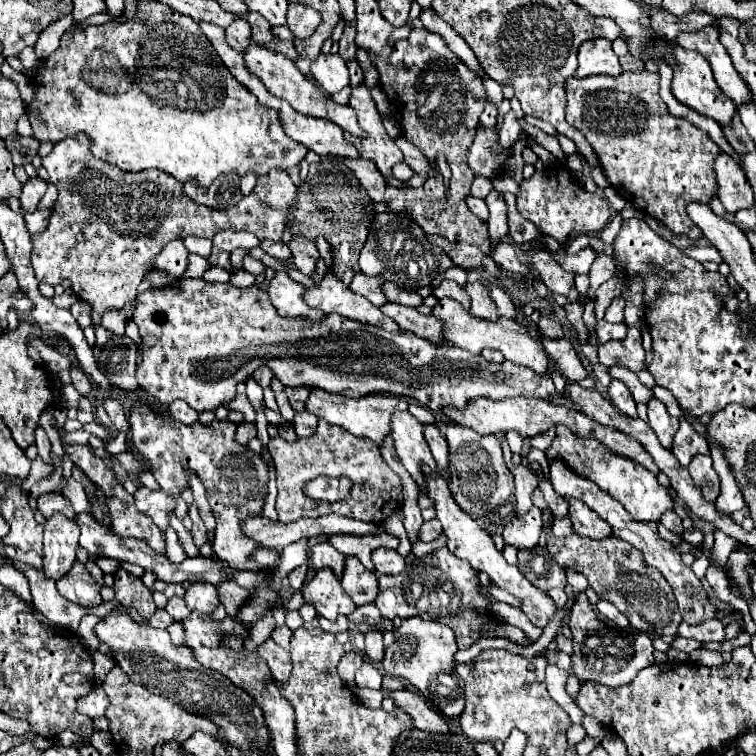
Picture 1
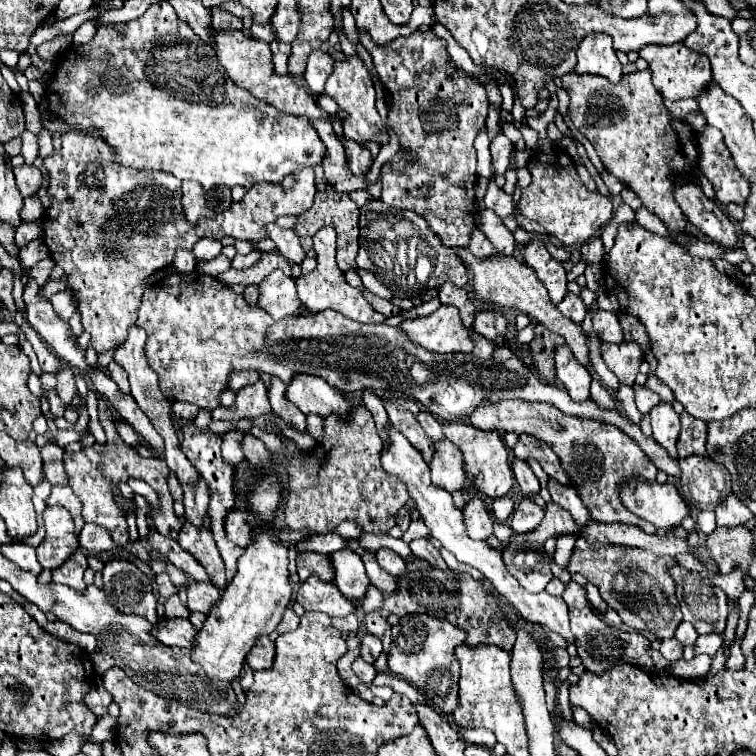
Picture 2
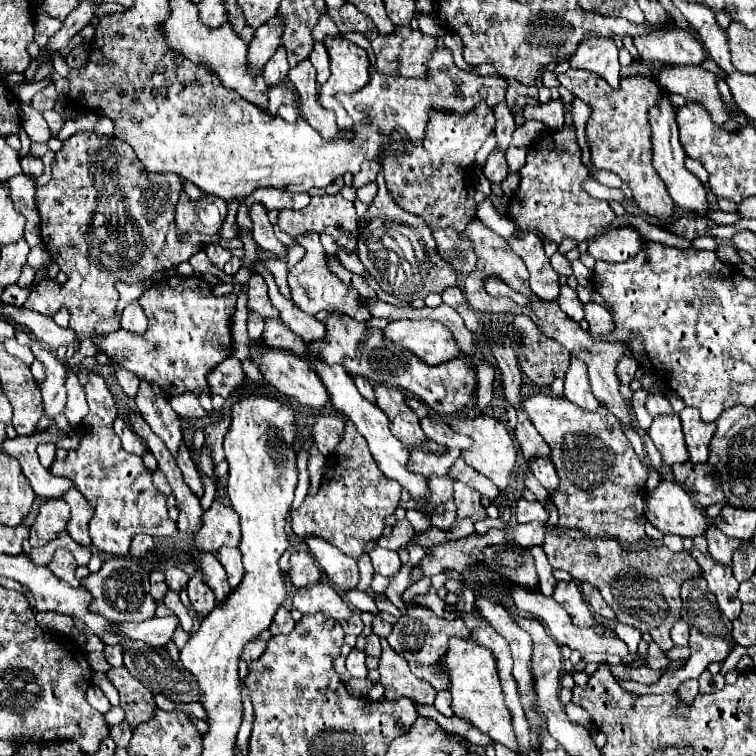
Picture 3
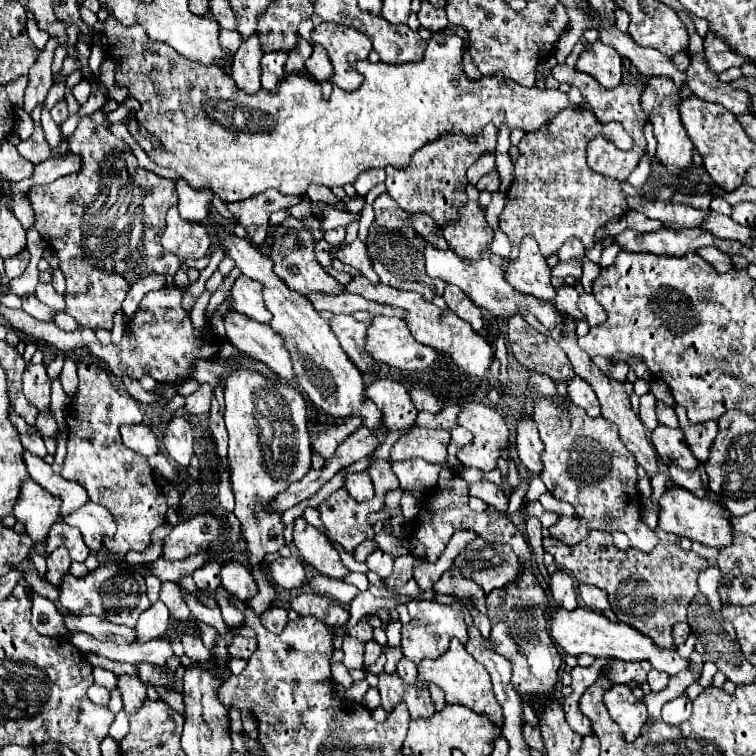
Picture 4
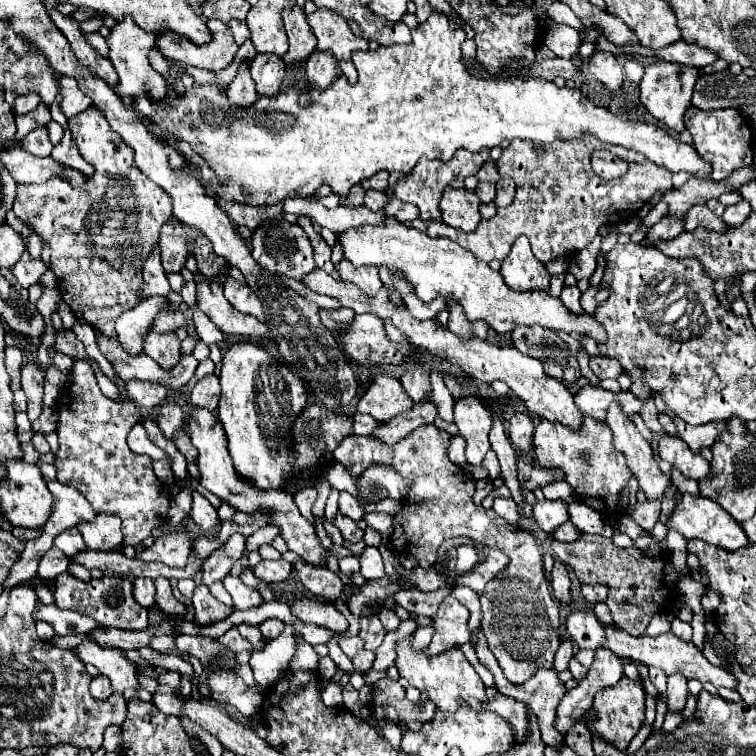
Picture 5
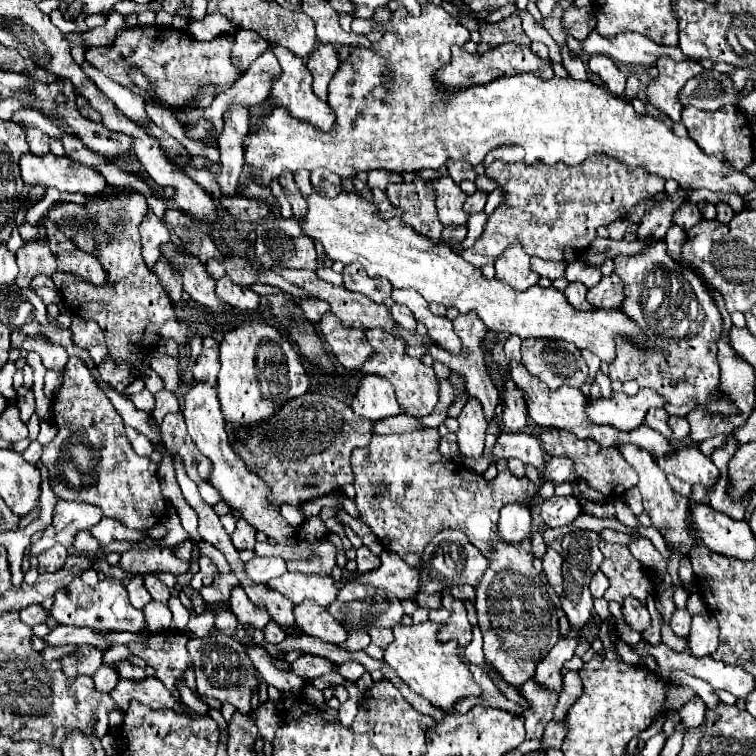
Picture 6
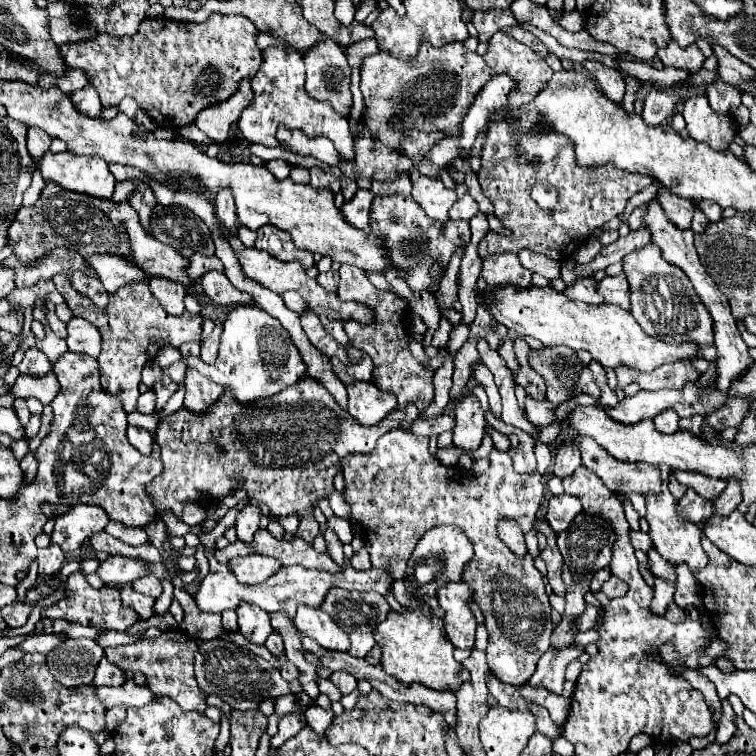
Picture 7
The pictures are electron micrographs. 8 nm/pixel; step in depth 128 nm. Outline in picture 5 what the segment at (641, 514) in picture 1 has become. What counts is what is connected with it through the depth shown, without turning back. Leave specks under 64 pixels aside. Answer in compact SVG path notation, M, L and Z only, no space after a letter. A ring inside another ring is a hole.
M680 496L680 504L676 504L676 508L668 520L668 526L678 530L686 540L700 538L712 546L718 546L718 548L724 548L730 552L750 546L750 540L748 540L744 528L736 520L732 520L732 516L728 516L728 512L724 512L716 502L712 502L704 496Z

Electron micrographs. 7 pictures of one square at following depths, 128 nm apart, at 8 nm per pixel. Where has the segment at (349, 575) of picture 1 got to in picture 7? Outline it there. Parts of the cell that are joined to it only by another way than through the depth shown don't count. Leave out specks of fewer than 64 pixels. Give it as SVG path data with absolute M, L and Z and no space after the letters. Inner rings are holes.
M194 368L186 370L184 388L186 388L184 406L190 408L192 412L204 412L204 408L210 408L220 398L220 394L224 392L224 388L220 384L202 376Z

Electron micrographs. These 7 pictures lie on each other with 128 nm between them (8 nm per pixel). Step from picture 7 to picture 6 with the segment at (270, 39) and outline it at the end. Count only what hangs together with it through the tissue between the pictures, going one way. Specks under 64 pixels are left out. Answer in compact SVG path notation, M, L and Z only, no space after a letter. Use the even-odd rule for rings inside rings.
M238 30L236 44L232 48L232 60L238 64L240 70L248 70L250 62L258 58L268 48L268 40L264 40L258 32L252 30Z

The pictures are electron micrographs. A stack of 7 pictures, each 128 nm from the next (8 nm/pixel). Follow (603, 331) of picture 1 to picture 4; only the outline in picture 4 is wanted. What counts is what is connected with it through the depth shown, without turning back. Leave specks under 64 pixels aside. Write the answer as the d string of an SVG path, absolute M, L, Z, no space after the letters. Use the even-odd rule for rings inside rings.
M582 294L578 300L578 308L586 316L590 326L598 326L606 320L606 312L602 310L602 306L596 302L596 298L592 294Z

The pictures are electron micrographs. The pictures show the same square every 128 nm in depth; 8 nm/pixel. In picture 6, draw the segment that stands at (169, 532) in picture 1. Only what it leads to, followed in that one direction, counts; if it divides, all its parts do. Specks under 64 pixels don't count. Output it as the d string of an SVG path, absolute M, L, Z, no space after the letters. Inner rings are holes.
M70 356L64 368L60 392L52 400L52 412L58 434L44 446L42 464L52 472L50 488L56 498L94 504L102 508L104 516L116 518L128 528L150 530L156 526L166 514L166 502L156 476L158 464L134 452L126 438L122 416L78 356ZM68 464L78 466L78 478L68 478Z

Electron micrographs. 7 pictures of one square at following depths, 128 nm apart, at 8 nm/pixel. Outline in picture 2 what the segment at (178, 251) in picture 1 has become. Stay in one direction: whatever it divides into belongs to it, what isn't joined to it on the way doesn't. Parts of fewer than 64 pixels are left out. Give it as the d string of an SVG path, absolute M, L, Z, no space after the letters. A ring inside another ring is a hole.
M180 250L176 252L176 260L174 260L174 266L180 274L188 274L188 272L194 272L194 266L196 266L196 256L188 250Z

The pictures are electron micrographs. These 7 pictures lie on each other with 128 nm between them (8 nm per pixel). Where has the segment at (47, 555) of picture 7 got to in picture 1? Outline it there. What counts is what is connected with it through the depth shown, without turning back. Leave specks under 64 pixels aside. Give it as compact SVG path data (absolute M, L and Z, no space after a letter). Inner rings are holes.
M78 560L70 568L68 574L64 574L60 580L56 580L56 588L58 588L58 592L62 596L66 596L70 602L76 602L80 606L102 604L100 586L88 574L86 566L82 562L78 562Z

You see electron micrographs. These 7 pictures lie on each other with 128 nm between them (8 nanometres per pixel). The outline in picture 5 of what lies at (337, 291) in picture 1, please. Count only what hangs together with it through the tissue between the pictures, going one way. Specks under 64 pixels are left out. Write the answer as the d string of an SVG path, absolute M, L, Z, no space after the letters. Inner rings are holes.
M282 218L268 220L254 230L252 236L252 256L260 268L270 272L282 272L284 276L300 280L304 274L314 270L314 250L306 232L298 224L290 224Z

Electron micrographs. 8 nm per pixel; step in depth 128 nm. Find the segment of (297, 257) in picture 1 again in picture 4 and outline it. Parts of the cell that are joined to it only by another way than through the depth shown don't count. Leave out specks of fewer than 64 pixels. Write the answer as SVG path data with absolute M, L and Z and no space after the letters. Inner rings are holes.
M276 190L262 192L260 196L252 196L242 202L226 204L230 214L236 216L236 222L242 224L248 232L248 240L254 244L264 244L270 232L270 214L280 208L290 208L300 200L294 196L284 196Z

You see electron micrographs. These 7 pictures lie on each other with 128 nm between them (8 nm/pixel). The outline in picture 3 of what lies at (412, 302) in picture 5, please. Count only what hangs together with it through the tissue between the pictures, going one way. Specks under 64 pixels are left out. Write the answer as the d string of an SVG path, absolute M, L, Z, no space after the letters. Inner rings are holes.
M382 162L379 164L381 168L376 177L378 194L358 226L358 258L376 278L380 288L402 302L412 302L416 298L424 300L432 292L442 294L444 288L456 284L456 270L438 256L432 232L426 222L420 216L408 214L398 204L394 204L384 184Z

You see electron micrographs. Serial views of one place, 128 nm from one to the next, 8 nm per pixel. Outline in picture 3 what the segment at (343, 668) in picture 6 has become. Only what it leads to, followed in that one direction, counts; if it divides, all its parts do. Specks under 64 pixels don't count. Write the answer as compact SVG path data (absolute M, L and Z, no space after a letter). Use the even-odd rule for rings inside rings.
M370 634L368 636L368 644L366 644L366 650L364 650L366 656L378 656L382 654L382 646L380 646L380 638L376 634Z

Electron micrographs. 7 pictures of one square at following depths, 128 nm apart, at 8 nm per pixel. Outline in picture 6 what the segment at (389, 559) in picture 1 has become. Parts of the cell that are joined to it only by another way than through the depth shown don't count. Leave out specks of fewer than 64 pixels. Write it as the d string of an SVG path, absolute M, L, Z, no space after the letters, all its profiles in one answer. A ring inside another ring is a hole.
M362 546L362 548L358 548L356 550L356 562L358 562L358 572L370 572L370 570L374 570L374 568L378 568L380 566L380 558L378 556L374 556L366 546Z

